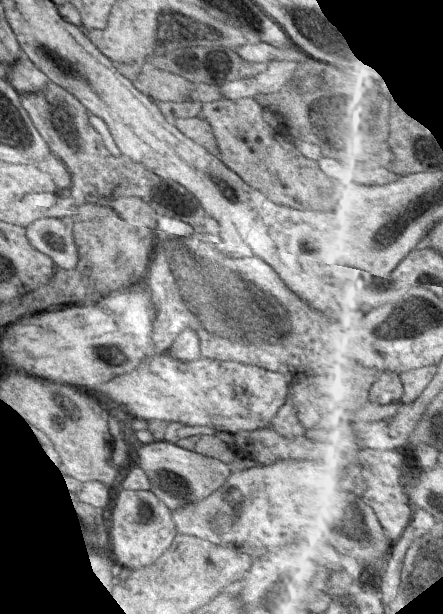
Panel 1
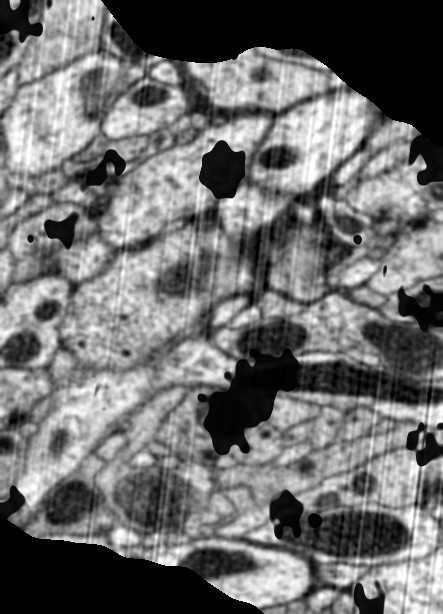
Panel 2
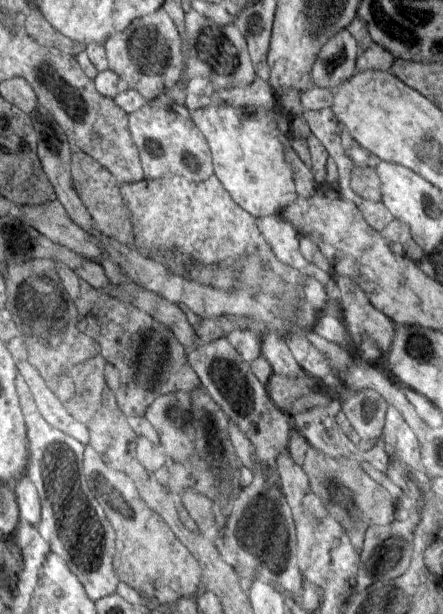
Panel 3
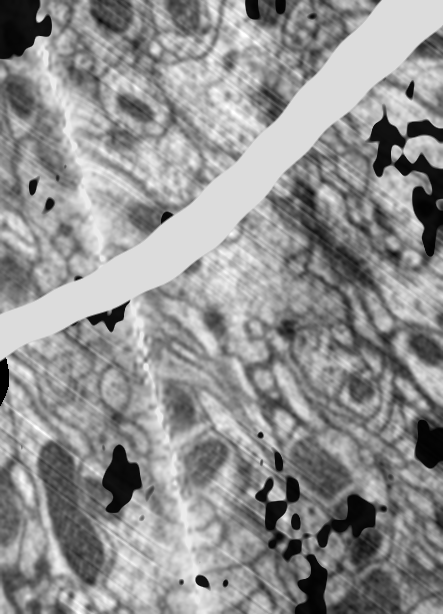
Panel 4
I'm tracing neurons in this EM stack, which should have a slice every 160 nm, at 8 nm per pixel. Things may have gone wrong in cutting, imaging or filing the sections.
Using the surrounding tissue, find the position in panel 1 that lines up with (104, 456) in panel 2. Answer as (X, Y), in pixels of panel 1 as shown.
(372, 176)

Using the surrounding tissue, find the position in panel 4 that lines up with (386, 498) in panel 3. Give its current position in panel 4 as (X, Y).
(374, 484)

